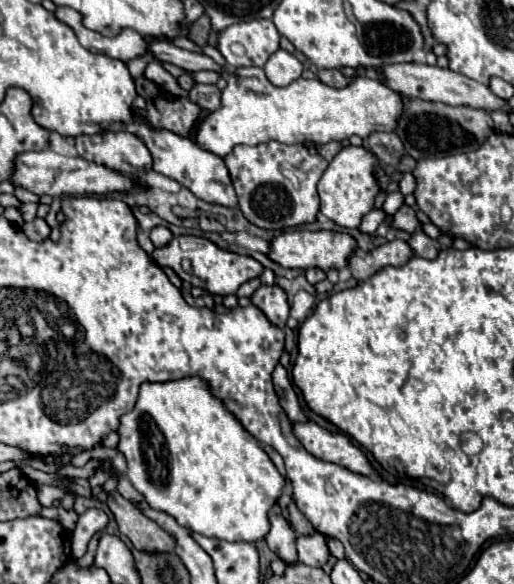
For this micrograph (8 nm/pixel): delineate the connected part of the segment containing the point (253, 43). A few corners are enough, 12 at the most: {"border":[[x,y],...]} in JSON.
{"border":[[270,19],[220,33],[218,49],[232,67],[264,67],[280,49]]}

